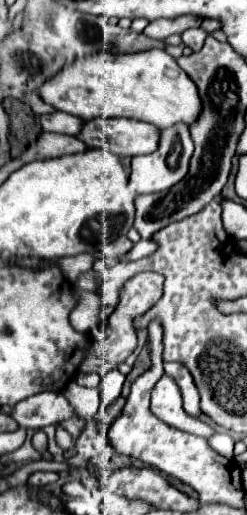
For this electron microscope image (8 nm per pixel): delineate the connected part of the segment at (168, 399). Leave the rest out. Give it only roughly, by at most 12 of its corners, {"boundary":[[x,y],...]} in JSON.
{"boundary":[[170,376],[152,390],[150,410],[168,426],[208,438],[210,426],[188,416]]}

